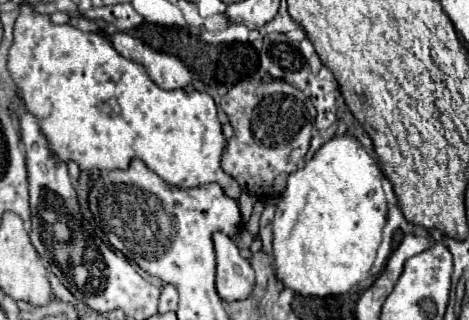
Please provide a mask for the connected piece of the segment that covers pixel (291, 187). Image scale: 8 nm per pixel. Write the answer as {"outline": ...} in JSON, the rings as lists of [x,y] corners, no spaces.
{"outline":[[[342,134],[330,138],[320,150],[306,162],[302,170],[296,170],[288,178],[288,188],[280,196],[280,210],[276,206],[274,230],[274,262],[278,264],[278,280],[304,296],[330,296],[346,294],[352,286],[370,276],[376,252],[382,242],[382,230],[388,218],[388,206],[382,188],[382,172],[378,160],[370,156],[358,138]]]}

